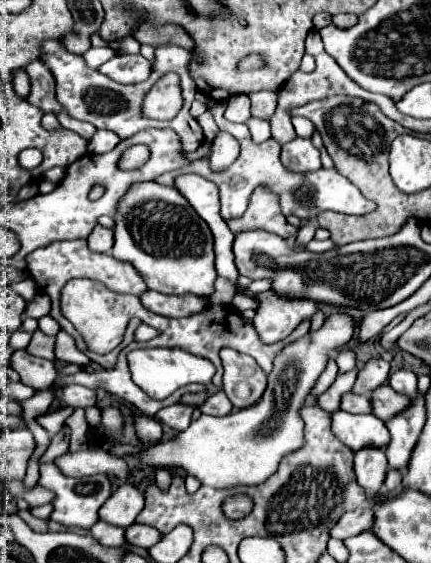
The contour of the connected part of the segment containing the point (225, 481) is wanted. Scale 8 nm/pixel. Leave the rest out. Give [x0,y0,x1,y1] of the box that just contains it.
[138,315,354,489]

